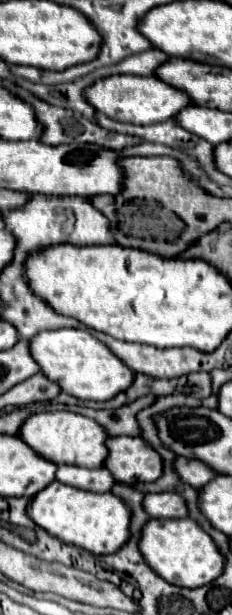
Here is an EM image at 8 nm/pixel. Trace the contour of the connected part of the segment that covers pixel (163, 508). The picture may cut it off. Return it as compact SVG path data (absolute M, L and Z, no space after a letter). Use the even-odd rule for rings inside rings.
M148 493L144 497L144 509L148 511L150 517L160 519L188 517L186 501L178 493Z

